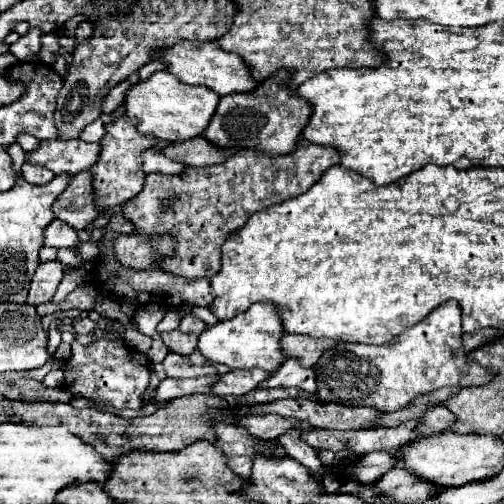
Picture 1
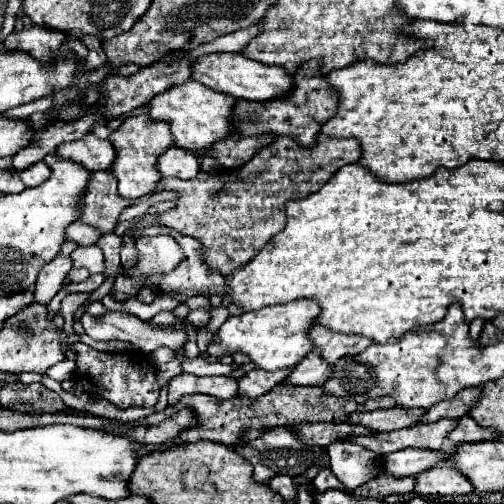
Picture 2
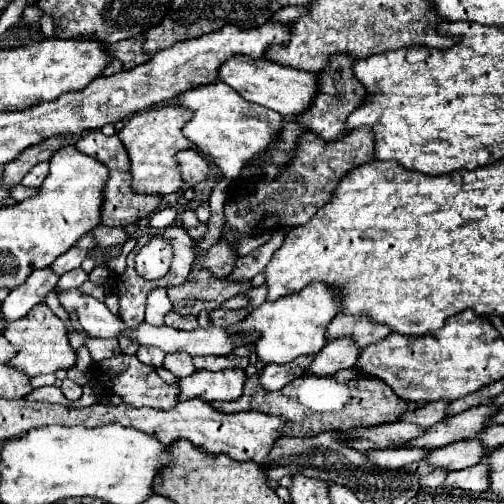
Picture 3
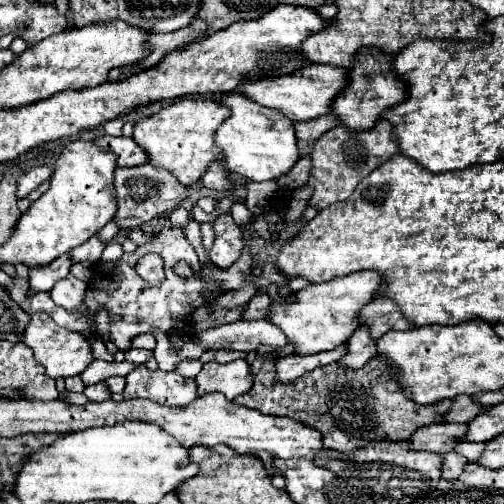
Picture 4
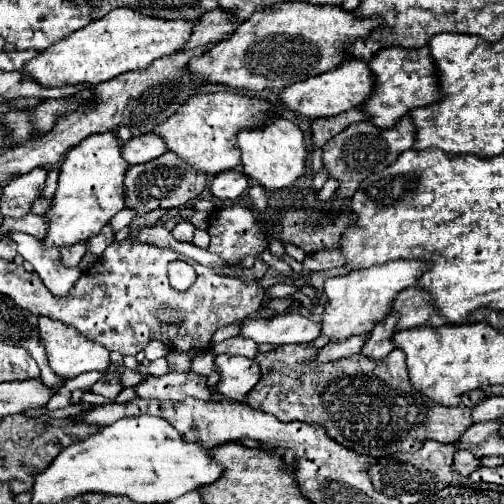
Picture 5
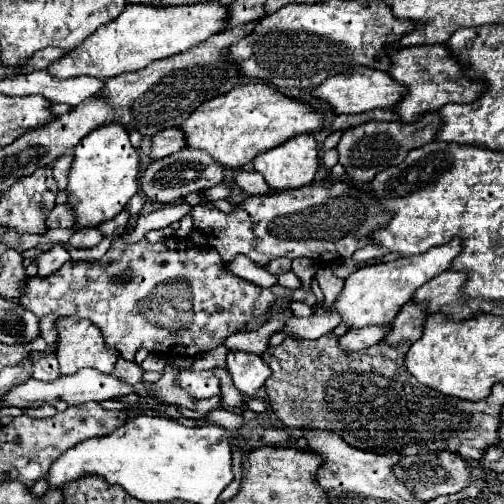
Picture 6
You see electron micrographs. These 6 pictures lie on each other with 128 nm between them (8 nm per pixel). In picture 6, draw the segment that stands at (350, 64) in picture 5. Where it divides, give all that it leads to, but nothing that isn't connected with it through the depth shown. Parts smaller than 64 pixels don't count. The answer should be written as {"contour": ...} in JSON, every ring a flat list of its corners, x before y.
{"contour":[[358,66,344,74,336,74,336,76,324,80,322,84,310,88,310,92,314,98,326,102,334,110,334,114,342,114,342,112,356,114,356,112,366,112,366,110,374,110,374,108,390,108,404,96,404,88,400,84,396,84,386,72,366,68,366,66]]}

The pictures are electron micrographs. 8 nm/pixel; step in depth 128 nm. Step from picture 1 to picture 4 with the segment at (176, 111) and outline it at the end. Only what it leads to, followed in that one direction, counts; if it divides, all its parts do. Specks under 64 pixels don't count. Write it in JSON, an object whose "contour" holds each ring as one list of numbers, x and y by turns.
{"contour":[[238,92,222,94,220,104,230,110,230,116,214,134,216,146,222,150,226,170,256,182,278,180,284,176,300,158,294,136,294,122,282,116,276,110,264,108,256,102,250,102]]}

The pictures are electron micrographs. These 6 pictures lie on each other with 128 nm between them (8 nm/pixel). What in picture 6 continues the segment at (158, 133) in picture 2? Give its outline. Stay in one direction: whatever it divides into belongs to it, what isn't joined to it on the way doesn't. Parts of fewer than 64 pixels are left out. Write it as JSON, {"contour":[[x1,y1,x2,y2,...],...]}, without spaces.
{"contour":[[244,84,232,88,228,94,200,104,200,108,196,108,180,126,180,130,188,148,202,150,220,166,234,170,252,162,252,156,258,152,274,148,296,134,318,132,322,124,322,116,306,104,288,98,266,84]]}

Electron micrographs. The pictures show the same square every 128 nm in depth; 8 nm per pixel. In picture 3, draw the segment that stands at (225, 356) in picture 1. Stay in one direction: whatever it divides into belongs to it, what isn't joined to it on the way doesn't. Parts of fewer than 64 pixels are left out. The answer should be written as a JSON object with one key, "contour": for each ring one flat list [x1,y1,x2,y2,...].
{"contour":[[312,284,304,288,302,292,296,292,292,296,284,296,284,300,276,300,276,304,264,302,260,308,252,310,246,318,242,318,236,324,230,324,226,330,230,334,236,332,254,332,256,340,256,354,260,362,264,364,288,364,298,356,310,356,320,352,324,348,326,338,324,338,324,326,328,320,332,320,336,312,334,304,336,292,328,292,324,284]]}

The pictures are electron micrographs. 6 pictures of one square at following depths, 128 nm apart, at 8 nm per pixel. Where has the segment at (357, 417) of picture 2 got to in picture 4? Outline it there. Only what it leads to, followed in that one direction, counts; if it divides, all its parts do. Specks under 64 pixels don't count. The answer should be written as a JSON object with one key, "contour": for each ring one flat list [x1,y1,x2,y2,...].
{"contour":[[456,396,452,402,452,408,442,416,444,422,468,422,474,416,478,416,484,408,476,404,470,396]]}

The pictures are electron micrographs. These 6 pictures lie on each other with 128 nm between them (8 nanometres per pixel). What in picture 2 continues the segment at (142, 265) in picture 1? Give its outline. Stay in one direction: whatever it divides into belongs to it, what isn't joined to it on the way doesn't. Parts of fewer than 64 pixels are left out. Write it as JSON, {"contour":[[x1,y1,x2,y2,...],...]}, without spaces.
{"contour":[[318,136,318,142,312,148,300,148,296,140,292,138,278,138,270,142,268,146,260,148,242,168,234,170,220,170,220,174,204,172,200,170,196,178,192,180,180,180,180,178,162,178,156,184,154,192,174,190,178,192,176,206,154,214,154,218,162,226,170,226,178,230,180,234,192,236,202,244,202,260,210,270,220,272,222,276,230,274,232,270,240,268,252,258,252,252,260,248,260,244,268,242,268,236,276,234,280,228,284,228,284,204,288,198,304,198,316,190,322,188,328,178,340,170,346,164,354,164,360,158,360,144,356,140,332,140,326,136]]}

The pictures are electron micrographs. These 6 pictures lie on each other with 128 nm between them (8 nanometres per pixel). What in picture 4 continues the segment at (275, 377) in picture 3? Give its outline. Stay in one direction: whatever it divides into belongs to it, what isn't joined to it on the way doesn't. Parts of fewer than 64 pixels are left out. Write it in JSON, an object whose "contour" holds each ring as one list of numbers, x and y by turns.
{"contour":[[338,346,328,352,318,352,318,354,308,354,308,356,284,356,276,360,276,380,278,382,292,382,298,380,304,372,310,372,312,368,332,364,340,360,344,354,344,346]]}

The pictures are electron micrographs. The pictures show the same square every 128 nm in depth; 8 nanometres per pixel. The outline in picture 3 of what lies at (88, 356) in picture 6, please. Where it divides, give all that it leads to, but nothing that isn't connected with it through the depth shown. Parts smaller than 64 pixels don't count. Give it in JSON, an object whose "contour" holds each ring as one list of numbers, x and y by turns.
{"contour":[[36,304,28,316,12,322,6,326,4,336,8,342,16,348,14,358,8,360,8,366,26,374,26,376,38,376,38,374,52,374,58,368,70,368,76,362,76,352,68,342,68,330,64,328,62,320,52,314,52,310,46,304]]}

